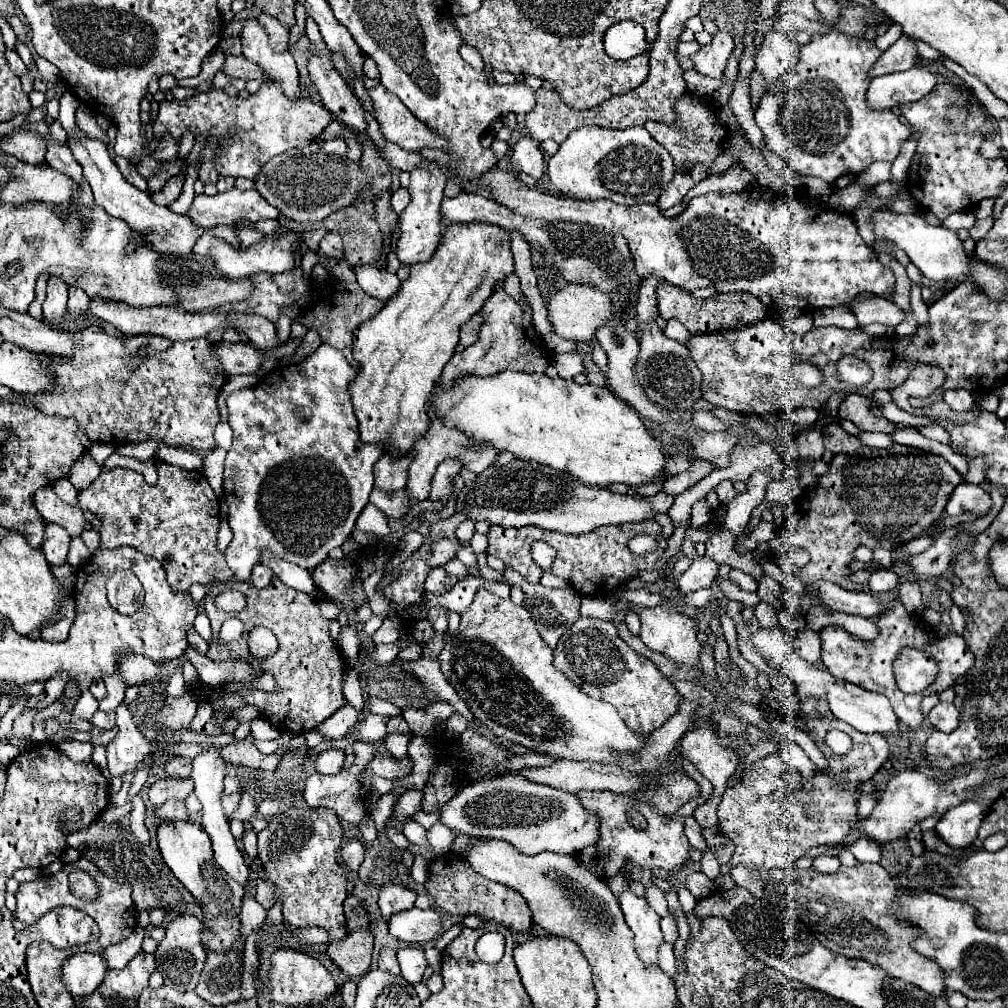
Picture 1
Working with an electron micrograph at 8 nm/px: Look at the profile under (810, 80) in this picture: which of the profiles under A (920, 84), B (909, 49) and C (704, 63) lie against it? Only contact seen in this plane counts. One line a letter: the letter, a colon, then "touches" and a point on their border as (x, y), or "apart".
A: touches (867, 105)
B: touches (874, 64)
C: apart

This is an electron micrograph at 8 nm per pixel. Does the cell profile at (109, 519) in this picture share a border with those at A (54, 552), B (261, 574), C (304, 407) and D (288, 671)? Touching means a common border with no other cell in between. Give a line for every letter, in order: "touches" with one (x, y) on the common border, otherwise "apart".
A: apart
B: apart
C: touches (228, 566)
D: touches (220, 582)

